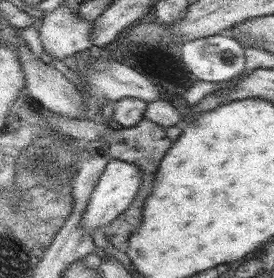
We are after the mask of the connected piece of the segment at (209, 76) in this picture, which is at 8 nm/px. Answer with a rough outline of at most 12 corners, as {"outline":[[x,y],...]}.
{"outline":[[225,32],[186,41],[180,55],[206,82],[240,76],[245,47]]}

